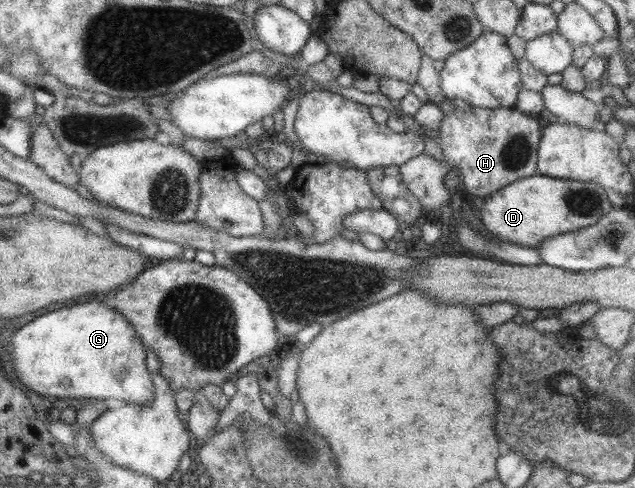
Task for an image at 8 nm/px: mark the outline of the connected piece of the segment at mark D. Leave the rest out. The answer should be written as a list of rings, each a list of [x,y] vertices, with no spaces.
[[[540,174],[520,178],[495,191],[484,198],[484,204],[478,209],[482,226],[498,240],[509,241],[526,248],[536,249],[547,238],[576,229],[582,230],[585,226],[594,224],[598,218],[602,218],[602,214],[610,212],[613,208],[604,189],[596,183],[549,178]]]

